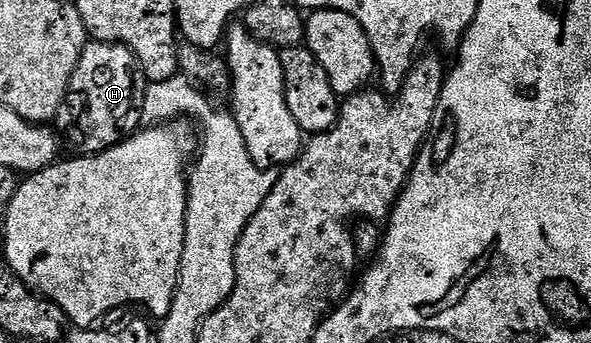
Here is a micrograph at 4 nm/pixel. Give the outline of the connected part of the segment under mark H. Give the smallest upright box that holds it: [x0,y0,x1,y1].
[56,42,147,156]

